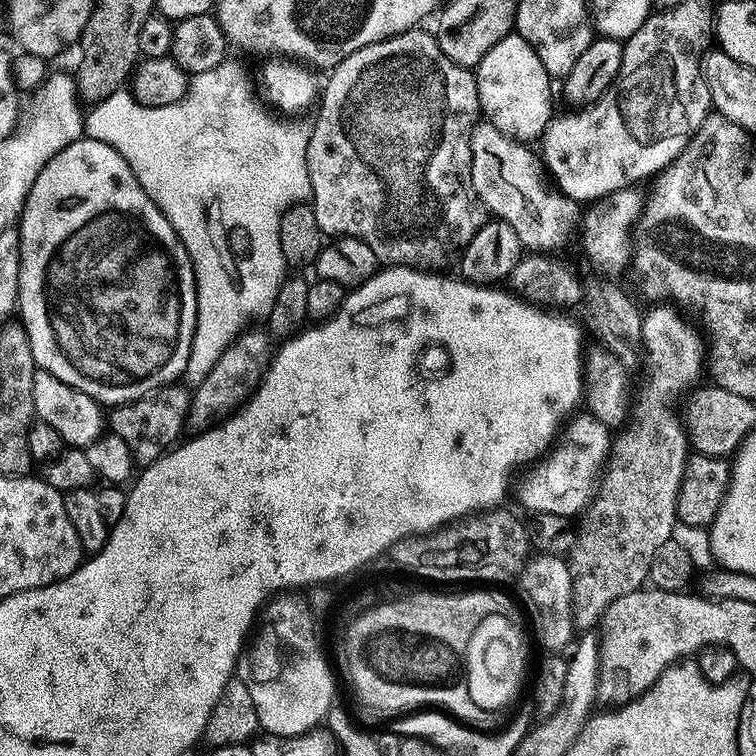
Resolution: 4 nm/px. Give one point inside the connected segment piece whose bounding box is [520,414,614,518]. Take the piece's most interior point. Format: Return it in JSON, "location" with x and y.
{"location":[565,482]}

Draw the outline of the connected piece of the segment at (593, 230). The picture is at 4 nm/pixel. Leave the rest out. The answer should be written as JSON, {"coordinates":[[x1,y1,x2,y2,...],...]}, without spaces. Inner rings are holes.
{"coordinates":[[633,186,623,188,617,192,612,192,609,196,603,196,600,200,591,201,583,209,582,215,578,220,578,232,580,228,580,244,584,247,584,256,601,272,604,276,612,276,615,272,620,272,624,267,631,265,634,260,634,236,632,231,641,223,641,213,644,211,646,200,642,195,641,189]]}

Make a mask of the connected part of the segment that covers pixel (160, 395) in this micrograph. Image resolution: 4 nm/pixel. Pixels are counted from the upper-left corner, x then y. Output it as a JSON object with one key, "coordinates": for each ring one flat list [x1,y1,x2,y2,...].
{"coordinates":[[173,382,165,384,163,388,156,388,147,396,139,396,136,400,111,409,111,431,118,438,122,438,126,446,130,446,137,465,147,466,154,463,181,439,180,431,183,430,184,423,187,425,190,420,192,395,183,383]]}

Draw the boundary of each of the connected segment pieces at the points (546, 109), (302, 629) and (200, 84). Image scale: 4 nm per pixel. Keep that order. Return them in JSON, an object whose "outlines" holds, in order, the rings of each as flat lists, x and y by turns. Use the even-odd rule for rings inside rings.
{"outlines":[[[510,34,499,40,494,46,490,46,490,50,486,50,482,62,474,69,474,75,483,119,487,123,498,126,498,130,502,130,502,134,506,134,512,140,539,141,554,115,554,109,552,109,554,80,548,75,546,66,542,66,542,58,538,58,538,54,534,54,534,46,530,46,530,42,526,42,526,38]],[[281,595,263,609,262,619,238,665,238,679,250,690,250,698,254,698,260,728,282,736,319,729,337,703,336,680,328,676,332,668,324,664,312,609,292,596,295,595]],[[225,58,214,70,195,73,191,77,187,97,179,104,158,106,156,112,144,112,144,172,140,172,138,182,142,186,142,190,146,190,146,194,150,194,150,198,156,203,158,210,162,210,162,214,170,222,170,226,174,226,182,246,186,246,186,254,190,258,196,279,196,329,190,346,190,358,186,358,186,370,183,375,183,379,192,386,201,384,206,378,206,374,210,374,210,370,214,370,214,362,218,362,218,358,222,358,226,346,230,346,230,342,235,340,245,325,250,322,247,320,258,315,261,317,272,309,272,303,278,294,280,284,286,279,286,261,282,252,276,252,276,264,264,264,264,260,260,260,260,264,256,264,256,260,248,260,248,256,244,256,244,260,240,260,240,268,236,268,236,264,232,264,232,252,228,252,228,236,224,236,224,232,228,232,228,228,232,228,232,224,240,224,240,220,244,220,244,216,240,216,240,212,244,212,244,204,240,204,240,184,248,184,248,196,244,196,244,200,260,200,260,196,268,196,268,200,272,200,272,192,276,192,276,204,280,204,280,192,284,192,284,180,288,180,288,176,284,176,284,164,292,164,292,196,297,196,299,201,303,201,312,191,306,166,308,132,305,129,291,128,288,124,275,124,260,110,259,104,252,98,252,88,254,92,254,86,248,82,248,76,244,73,243,66,235,64,232,58],[228,212,236,212,236,220,232,220,232,216,228,216]]]}

